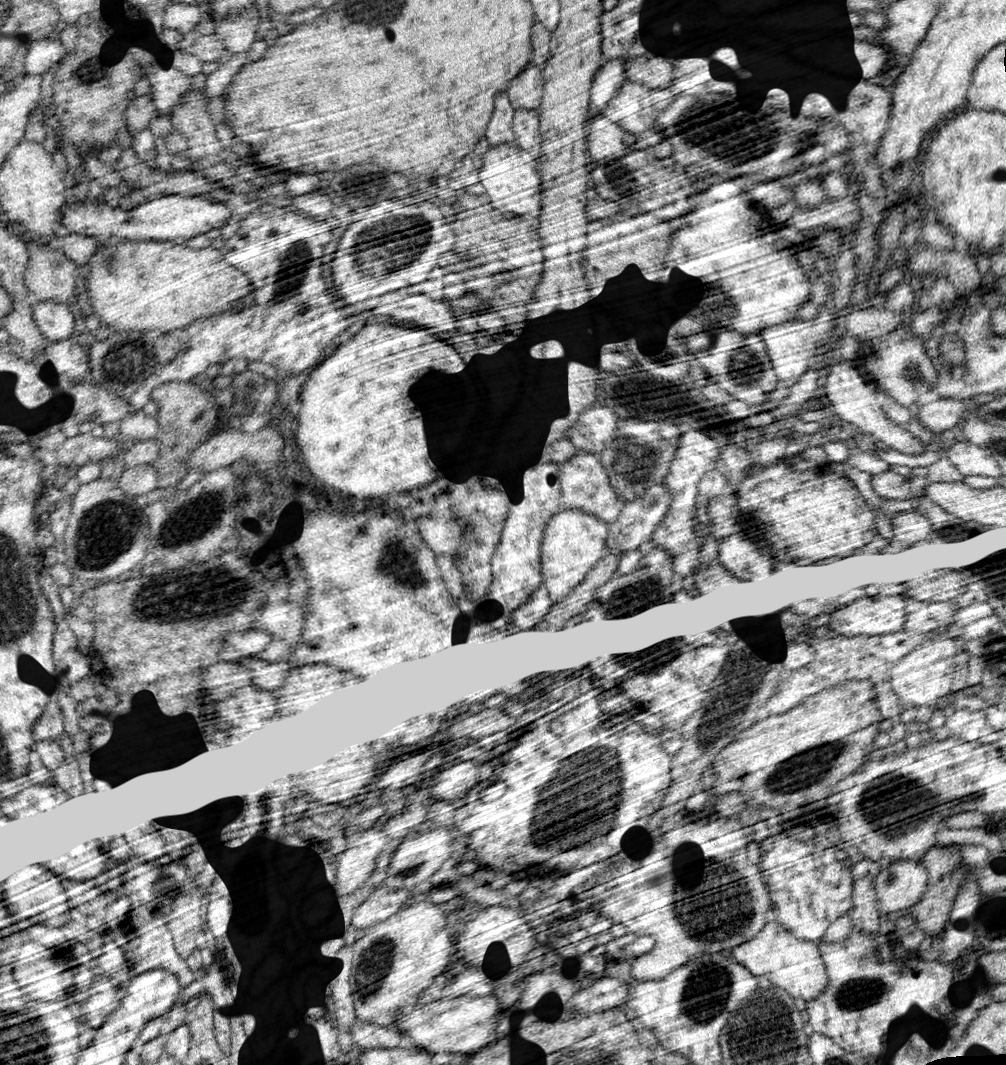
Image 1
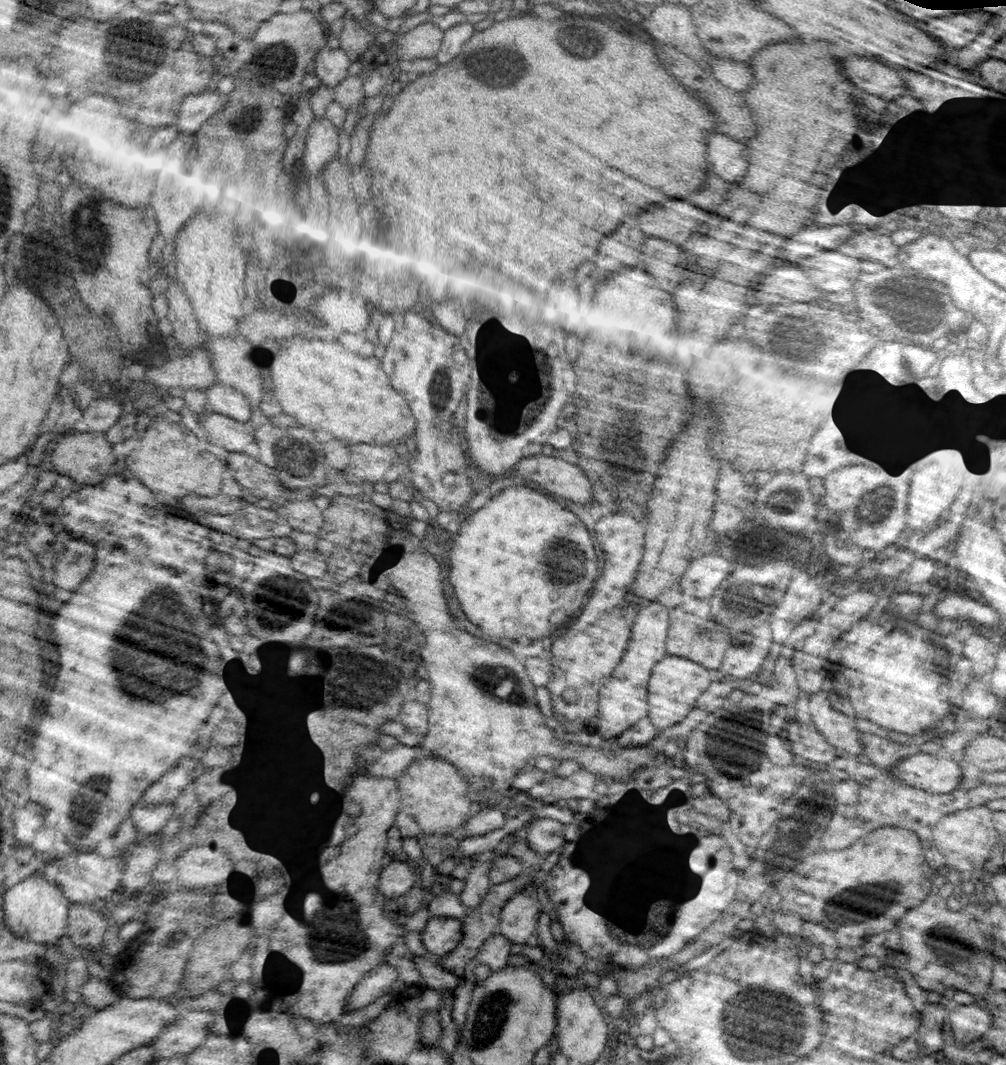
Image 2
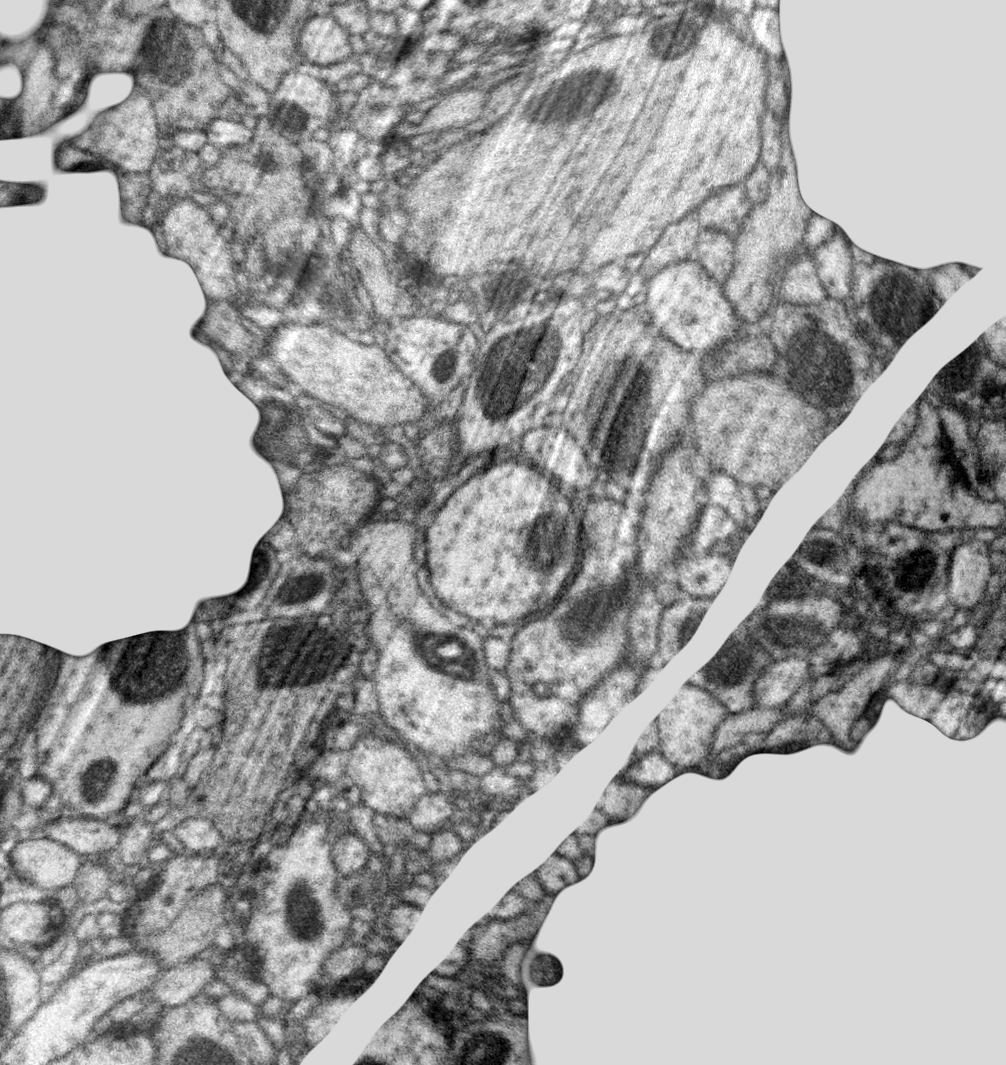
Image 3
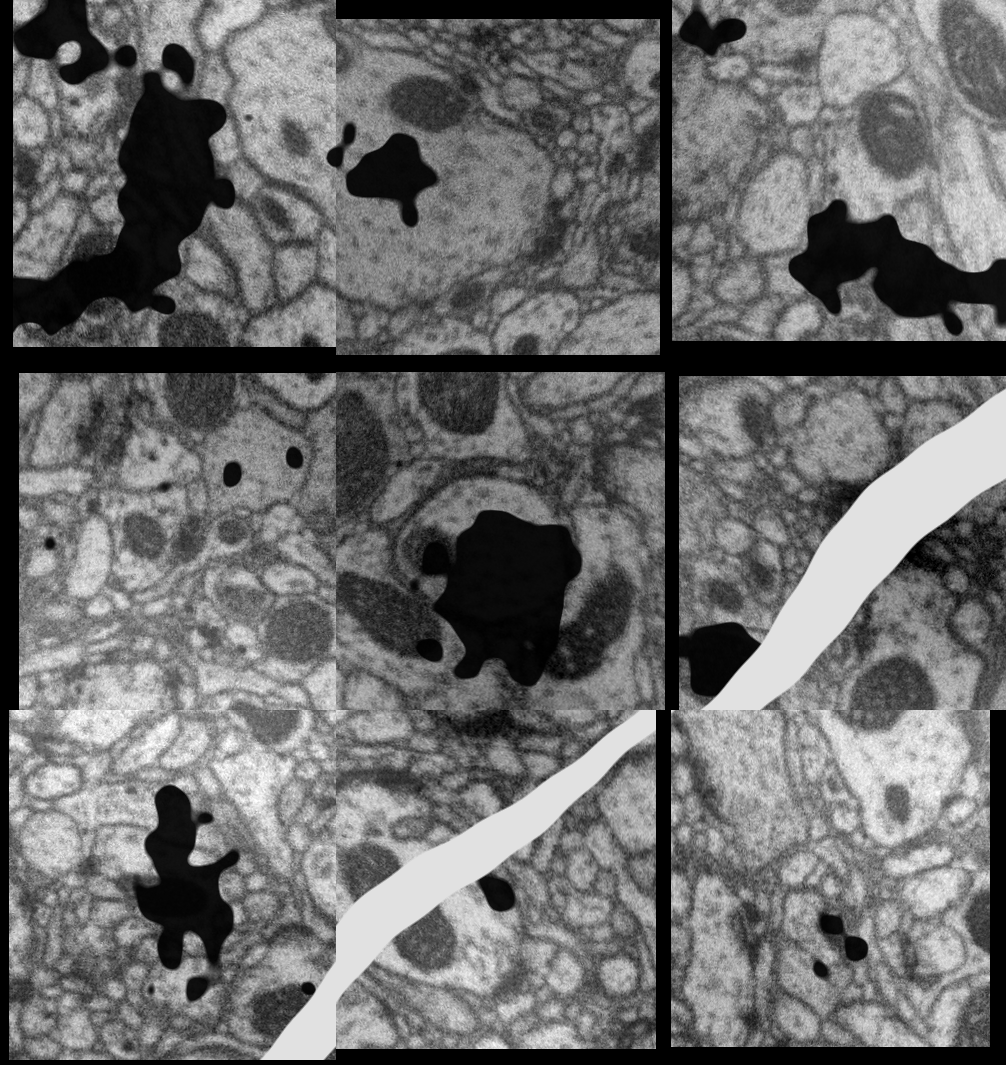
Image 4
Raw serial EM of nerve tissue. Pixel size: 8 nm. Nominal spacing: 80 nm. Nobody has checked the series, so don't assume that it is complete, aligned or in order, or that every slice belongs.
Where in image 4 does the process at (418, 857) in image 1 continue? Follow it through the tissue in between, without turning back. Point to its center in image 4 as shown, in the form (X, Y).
(565, 976)

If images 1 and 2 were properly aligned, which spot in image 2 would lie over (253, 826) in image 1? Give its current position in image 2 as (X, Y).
(356, 851)

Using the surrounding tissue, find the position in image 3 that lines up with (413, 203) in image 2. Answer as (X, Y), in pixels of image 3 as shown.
(444, 244)

